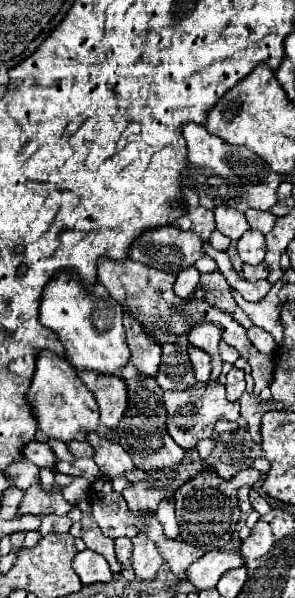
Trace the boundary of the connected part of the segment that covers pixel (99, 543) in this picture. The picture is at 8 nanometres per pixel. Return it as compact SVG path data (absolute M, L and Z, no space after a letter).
M82 498L78 502L78 508L84 512L84 518L82 518L82 540L84 540L86 548L102 554L108 560L112 574L118 574L122 570L122 566L120 566L120 562L116 560L116 554L114 554L114 540L112 538L106 538L102 534L102 530L98 528L96 520L90 514L92 512L90 500L88 498Z

